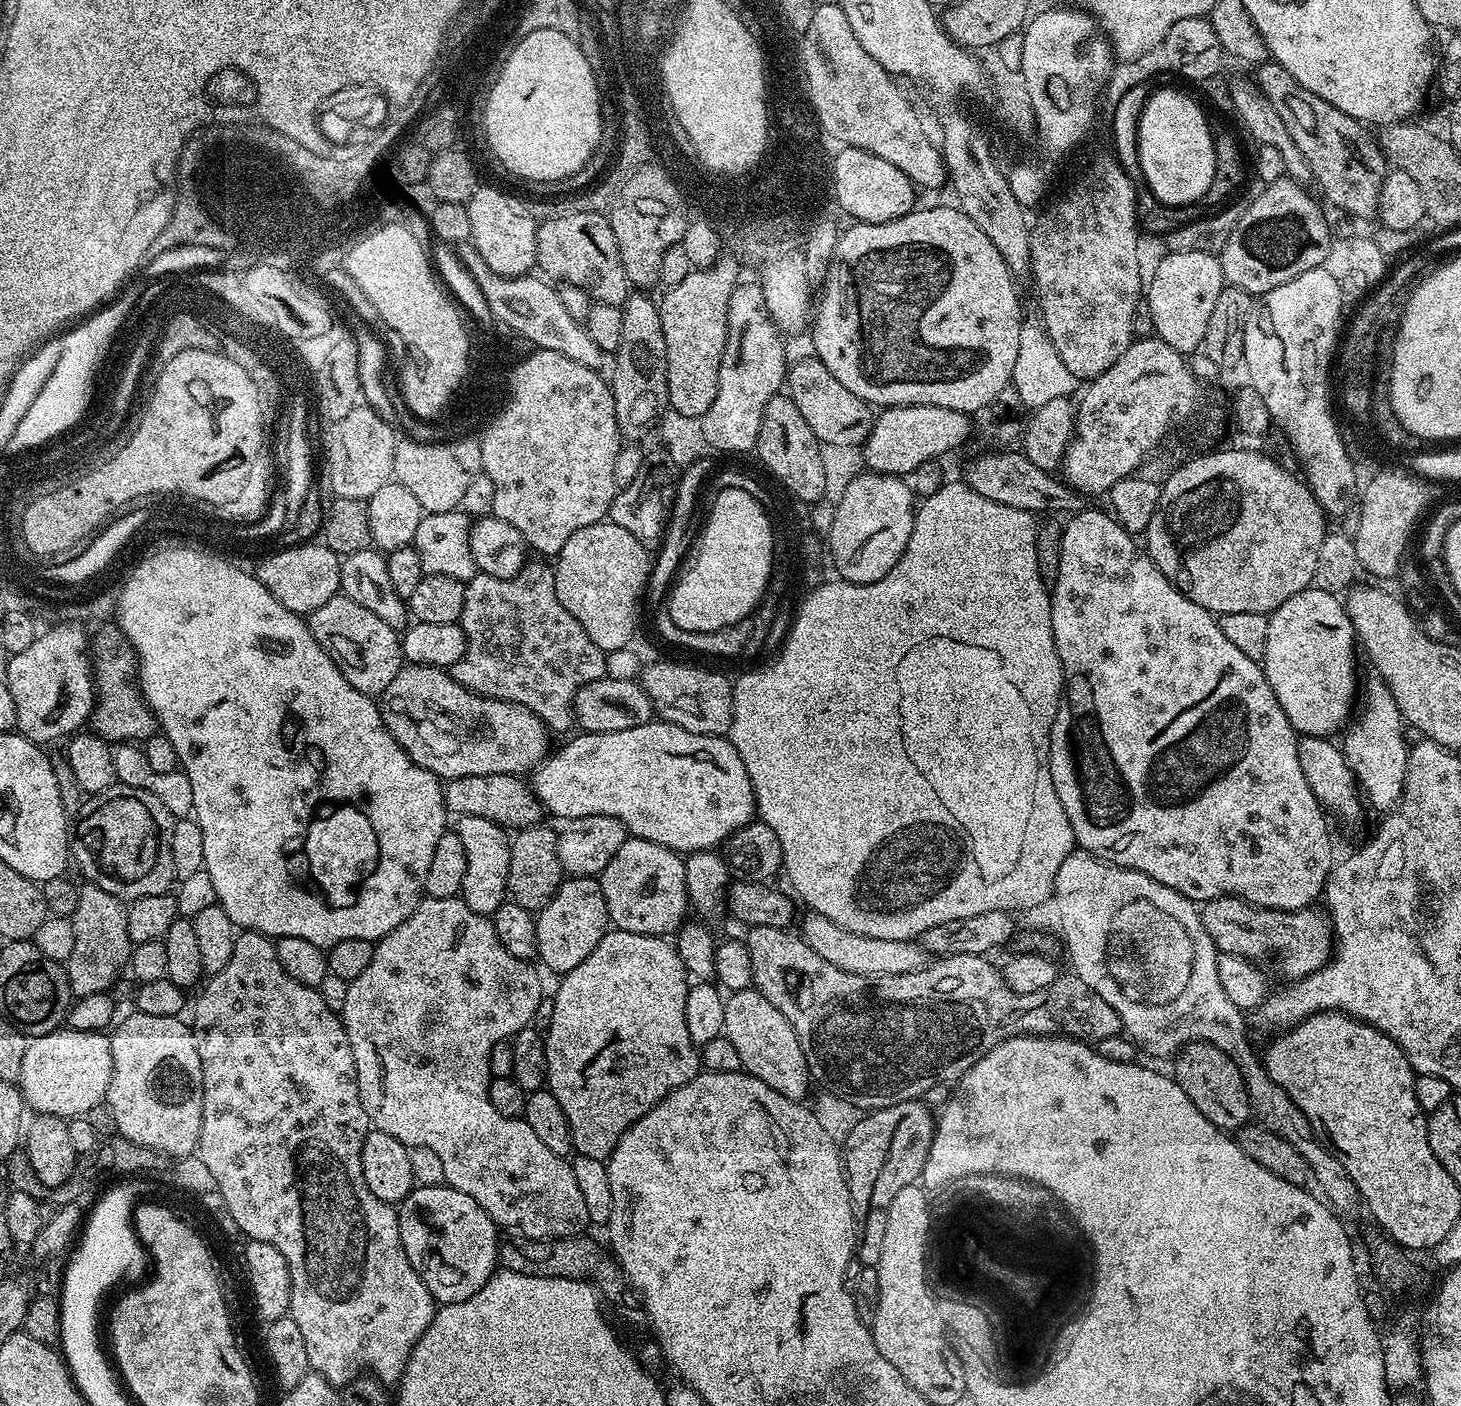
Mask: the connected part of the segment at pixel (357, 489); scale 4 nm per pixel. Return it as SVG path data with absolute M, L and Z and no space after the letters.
M367 406L356 407L346 415L346 418L331 421L329 428L332 429L324 436L324 468L328 471L328 484L332 487L331 495L368 501L381 486L386 486L393 479L397 429L383 421L372 408Z

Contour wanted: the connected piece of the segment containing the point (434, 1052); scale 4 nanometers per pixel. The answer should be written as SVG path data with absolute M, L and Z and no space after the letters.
M428 896L421 899L420 904L410 914L406 922L394 926L390 934L386 934L381 940L375 941L376 949L374 958L370 958L370 966L366 971L358 974L358 978L348 981L346 990L346 1006L338 1013L344 1021L344 1033L350 1038L350 1050L354 1054L354 1066L356 1067L356 1081L358 1082L358 1094L362 1102L362 1110L366 1110L366 1118L369 1125L375 1131L382 1134L391 1134L398 1138L408 1148L426 1146L438 1154L442 1166L446 1170L444 1184L454 1190L462 1190L462 1194L470 1194L482 1210L496 1224L497 1229L507 1230L509 1233L522 1236L526 1240L557 1240L567 1236L579 1236L589 1227L590 1221L586 1214L586 1202L582 1198L582 1190L578 1190L578 1182L574 1182L574 1170L571 1163L565 1157L554 1154L554 1150L542 1146L542 1141L534 1135L534 1130L522 1118L511 1120L498 1110L490 1102L488 1082L492 1079L490 1070L490 1050L503 1040L511 1041L517 1032L532 1024L534 1014L538 1010L540 1001L545 999L546 992L540 985L540 976L532 969L533 965L526 960L514 958L510 950L498 942L498 934L494 930L491 919L480 916L462 898L451 896L450 898L434 898Z

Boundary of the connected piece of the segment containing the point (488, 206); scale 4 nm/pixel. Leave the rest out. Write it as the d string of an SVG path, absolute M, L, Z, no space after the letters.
M478 186L474 194L468 199L468 213L470 214L471 244L476 247L478 254L486 258L486 266L503 276L522 276L531 273L536 268L536 230L538 223L530 218L525 211L521 197L511 196L500 188L484 188Z

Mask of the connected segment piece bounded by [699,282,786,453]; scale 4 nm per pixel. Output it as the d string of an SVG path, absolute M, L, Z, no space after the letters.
M737 283L735 290L730 294L728 303L728 337L722 354L722 362L718 370L718 394L714 394L714 402L710 402L710 410L699 417L702 434L709 449L720 452L749 452L756 447L758 430L762 424L762 410L764 404L772 396L777 395L786 384L786 363L784 364L784 344L782 333L776 327L764 305L764 295L759 283Z

